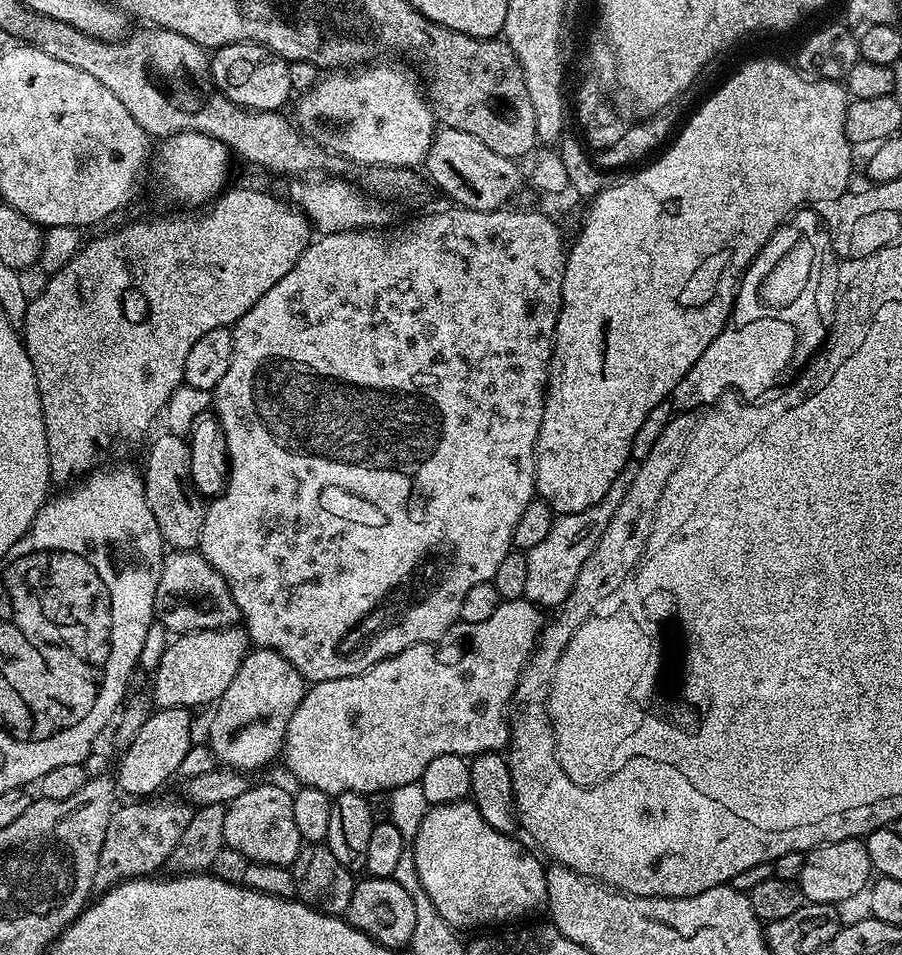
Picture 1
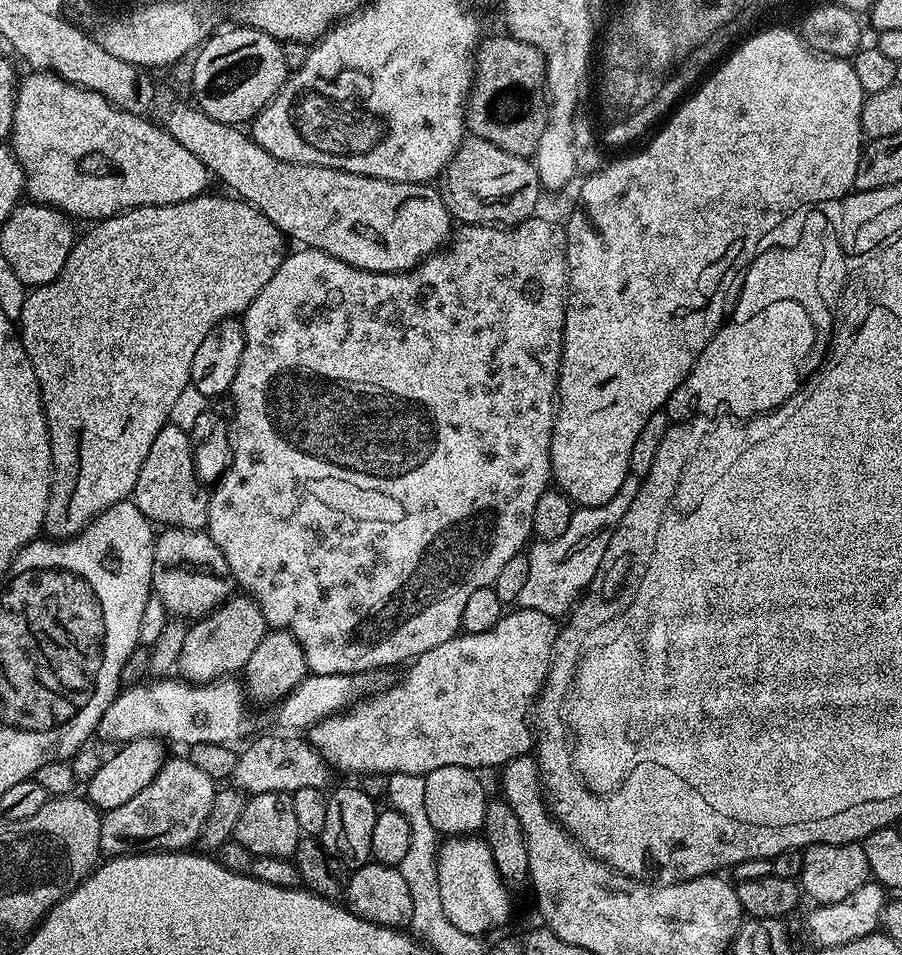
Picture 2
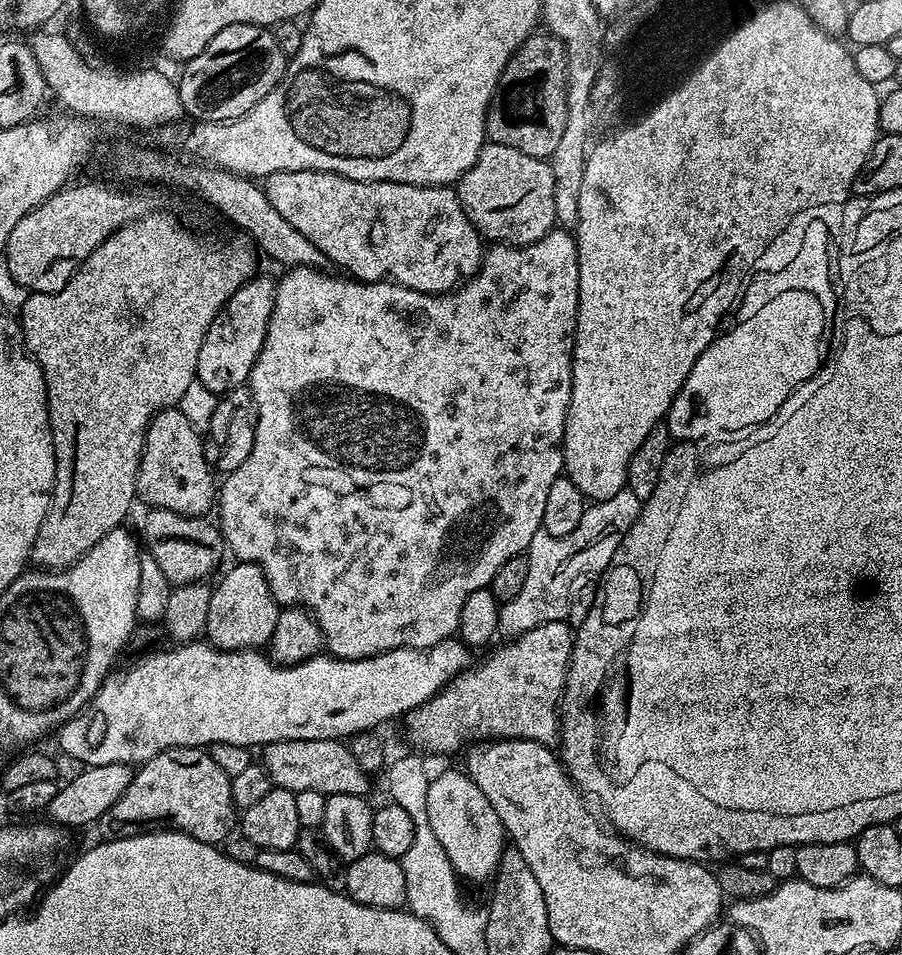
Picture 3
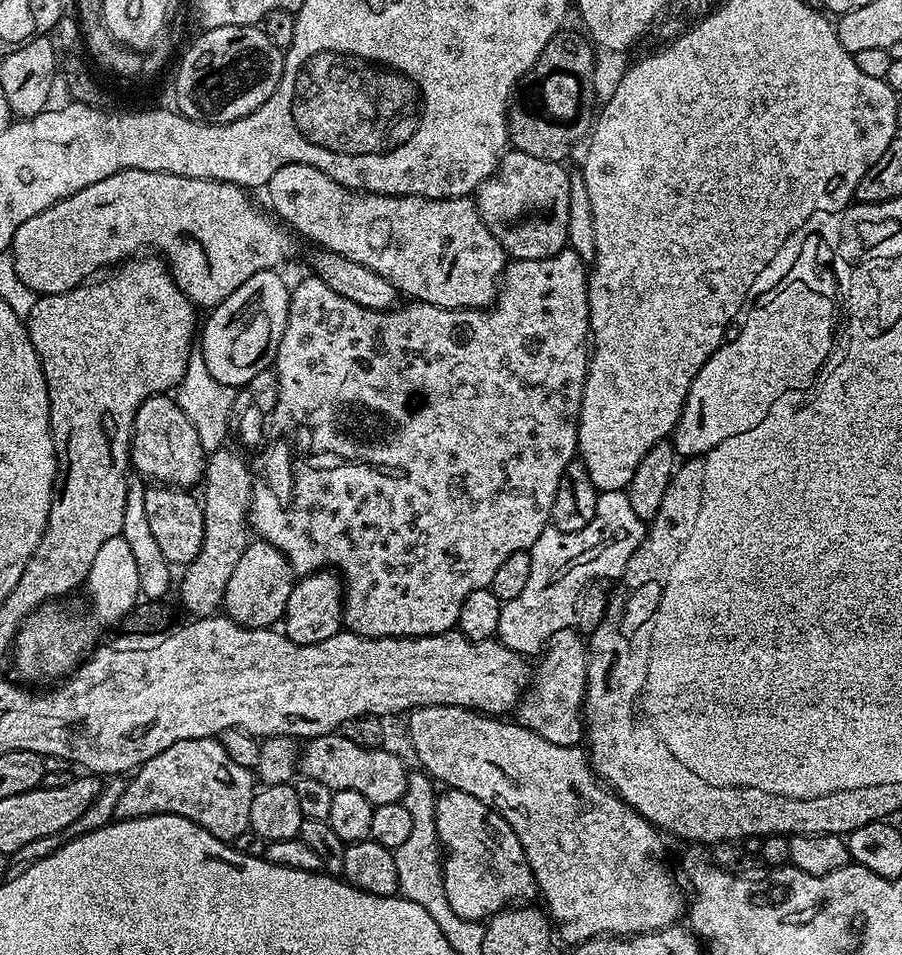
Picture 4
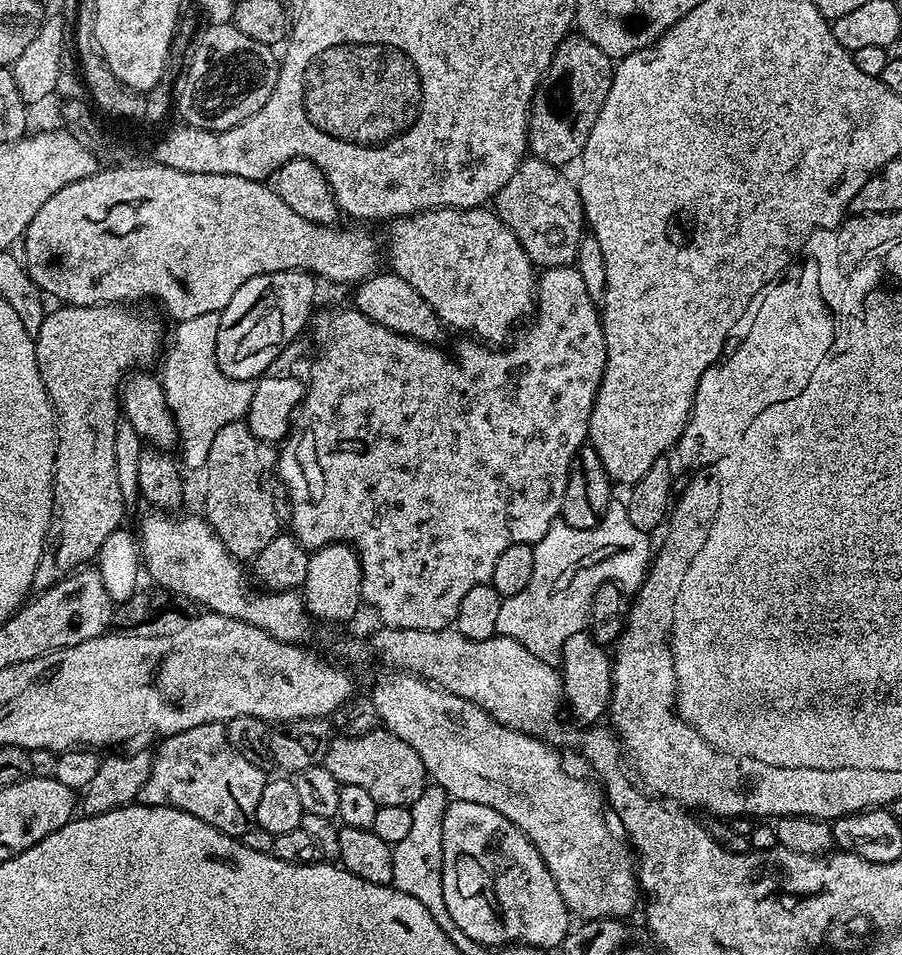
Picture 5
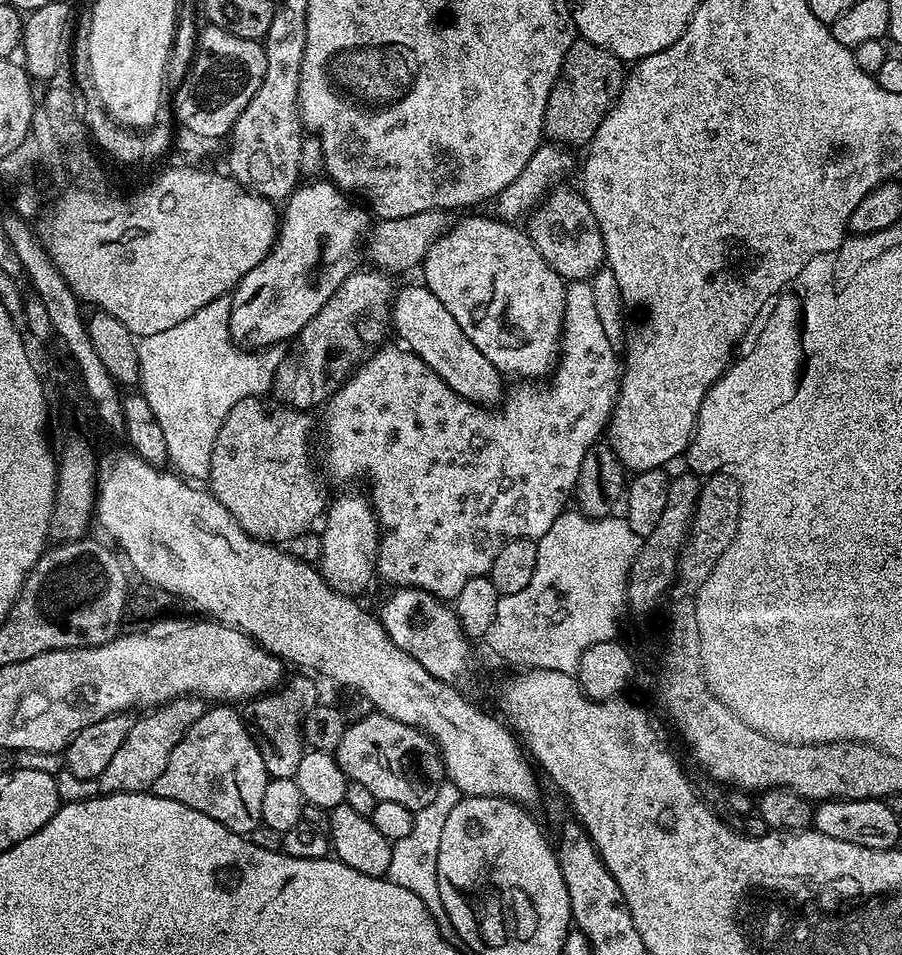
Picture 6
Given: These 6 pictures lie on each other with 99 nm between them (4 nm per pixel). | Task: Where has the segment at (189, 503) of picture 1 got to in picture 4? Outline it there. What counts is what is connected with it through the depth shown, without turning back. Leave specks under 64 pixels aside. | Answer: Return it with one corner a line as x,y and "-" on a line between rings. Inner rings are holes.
171,395
151,396
138,406
132,427
130,464
145,481
192,490
203,481
205,463
206,454
202,442
198,442
198,430
194,430
190,418
186,418

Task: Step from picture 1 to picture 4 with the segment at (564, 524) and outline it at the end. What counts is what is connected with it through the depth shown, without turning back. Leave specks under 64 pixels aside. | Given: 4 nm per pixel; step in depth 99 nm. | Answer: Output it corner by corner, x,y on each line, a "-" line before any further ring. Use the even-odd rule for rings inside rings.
610,490
601,492
596,497
596,517
582,530
577,532
563,532
551,526
542,530
538,538
533,542
530,549
530,579
522,594
518,598
510,598
500,605
498,614
498,630
496,636
500,643
505,644
510,650
519,652
525,658
535,657
545,651
548,639
558,630
566,630
573,627
576,620
576,603
580,600
579,592
587,586
591,580
612,580
615,576
623,577
627,573
628,558
636,548
640,547
641,541
646,538
646,524
634,514
630,506
630,498
627,491
619,492
-
624,541
624,548
620,548
620,542
-
536,652
536,653
535,653

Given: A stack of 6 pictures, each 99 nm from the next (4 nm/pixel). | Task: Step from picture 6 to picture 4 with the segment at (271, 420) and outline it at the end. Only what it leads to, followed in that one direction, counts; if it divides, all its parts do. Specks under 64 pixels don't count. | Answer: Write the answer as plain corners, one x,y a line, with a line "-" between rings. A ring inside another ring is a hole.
231,446
219,448
207,457
204,465
202,489
202,503
204,505
204,541
202,550
192,560
191,564
183,569
184,577
179,577
180,604
189,612
189,617
214,616
221,611
224,603
226,582
230,582
230,574
234,574
234,566
238,566
238,558
242,558
242,550
250,543
250,525
248,514
252,506
252,477
253,469
235,452

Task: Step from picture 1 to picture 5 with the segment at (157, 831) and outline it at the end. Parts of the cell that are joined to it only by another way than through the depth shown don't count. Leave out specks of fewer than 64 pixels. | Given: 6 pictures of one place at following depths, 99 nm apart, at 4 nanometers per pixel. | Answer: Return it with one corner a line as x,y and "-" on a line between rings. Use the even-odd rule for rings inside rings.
203,724
190,730
182,730
173,736
163,737
159,741
160,749
155,749
150,778
146,778
146,786
142,786
139,803
159,808
177,808
186,814
194,814
194,818
202,818
210,826
228,836
243,838
246,830
253,828
256,822
258,802
262,799
262,790
266,783
265,769
254,766
230,746
230,738
226,738
224,724

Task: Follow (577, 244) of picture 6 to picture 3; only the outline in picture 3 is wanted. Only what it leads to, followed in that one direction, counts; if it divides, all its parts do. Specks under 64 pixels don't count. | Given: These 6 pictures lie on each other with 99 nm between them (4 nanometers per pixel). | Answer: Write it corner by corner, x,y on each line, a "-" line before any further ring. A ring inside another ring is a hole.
491,142
485,143
478,154
474,166
462,174
454,188
460,199
466,218
476,227
485,241
498,244
533,244
557,227
554,214
554,174
551,163
547,159
539,160
530,154
522,154
522,150
514,150
514,146
502,146

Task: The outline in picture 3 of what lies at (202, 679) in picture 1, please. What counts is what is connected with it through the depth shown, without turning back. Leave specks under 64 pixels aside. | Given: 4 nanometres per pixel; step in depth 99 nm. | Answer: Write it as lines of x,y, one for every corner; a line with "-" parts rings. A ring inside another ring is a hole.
243,562
233,563
233,568
212,588
210,598
210,614
206,614
205,637
209,643
224,651
245,651
265,647
272,638
274,626
278,626
278,614
282,611
274,594
270,594
270,586
266,582
266,574
256,564

